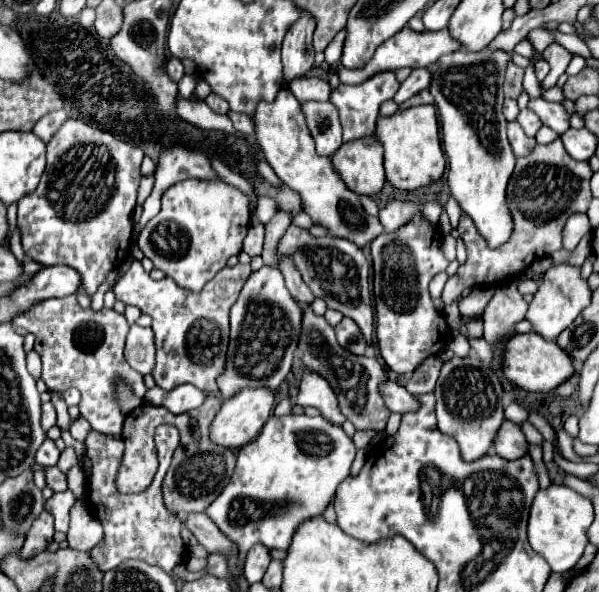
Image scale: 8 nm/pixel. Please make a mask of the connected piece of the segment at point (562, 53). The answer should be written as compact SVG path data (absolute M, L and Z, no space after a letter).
M554 42L554 44L550 44L550 46L542 52L542 56L544 56L544 60L550 64L550 72L548 72L548 76L544 78L542 86L544 86L544 88L550 88L550 86L556 84L556 80L560 78L560 74L566 72L566 66L568 66L572 54L570 54L564 46L560 46L558 42Z

